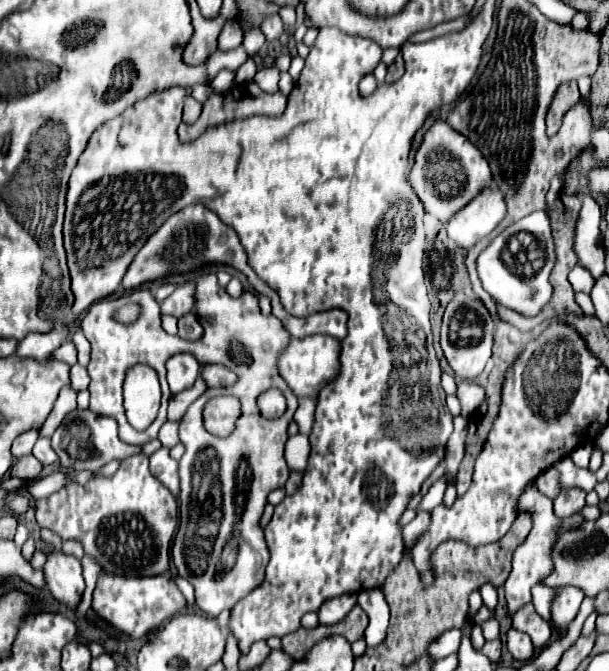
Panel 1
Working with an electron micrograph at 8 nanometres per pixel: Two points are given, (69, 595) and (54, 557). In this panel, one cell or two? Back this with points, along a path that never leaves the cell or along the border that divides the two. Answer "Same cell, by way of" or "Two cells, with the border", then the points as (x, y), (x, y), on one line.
Same cell, by way of (55, 568)

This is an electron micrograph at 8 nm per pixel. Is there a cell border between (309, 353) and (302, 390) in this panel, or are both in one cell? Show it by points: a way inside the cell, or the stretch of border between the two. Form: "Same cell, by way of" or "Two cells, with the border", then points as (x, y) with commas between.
Same cell, by way of (303, 372)

